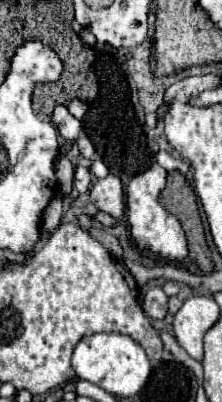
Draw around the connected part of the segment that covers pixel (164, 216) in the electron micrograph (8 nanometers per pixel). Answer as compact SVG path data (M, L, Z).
M153 163L145 173L139 173L133 177L127 185L127 221L129 221L129 231L131 231L131 241L135 247L151 251L159 255L165 261L185 261L189 257L187 249L187 237L181 227L181 223L165 211L165 207L159 203L159 195L165 189L167 181L167 171L159 165Z

